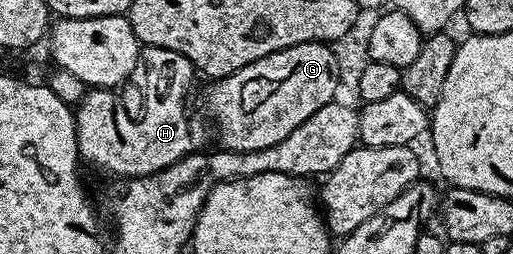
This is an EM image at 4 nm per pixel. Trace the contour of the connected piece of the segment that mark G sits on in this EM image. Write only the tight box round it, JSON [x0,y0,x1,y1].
[210,41,336,153]

